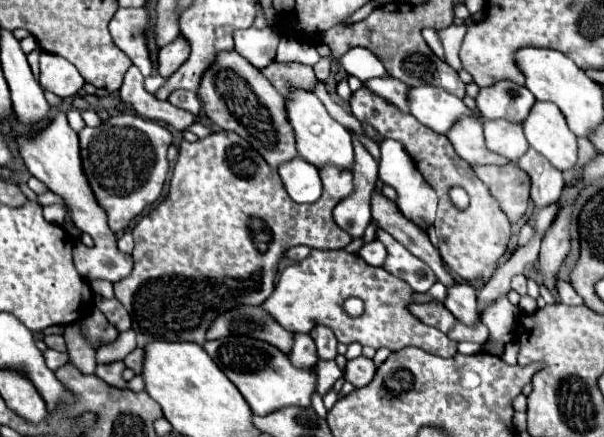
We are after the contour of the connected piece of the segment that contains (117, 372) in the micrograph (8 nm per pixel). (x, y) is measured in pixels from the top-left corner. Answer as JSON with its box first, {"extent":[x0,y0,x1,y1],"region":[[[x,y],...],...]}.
{"extent":[96,362,126,388],"region":[[[112,362],[112,364],[104,364],[104,366],[96,366],[96,376],[102,378],[104,382],[108,382],[110,386],[116,388],[126,388],[126,382],[122,380],[122,370],[124,370],[124,362]]]}

